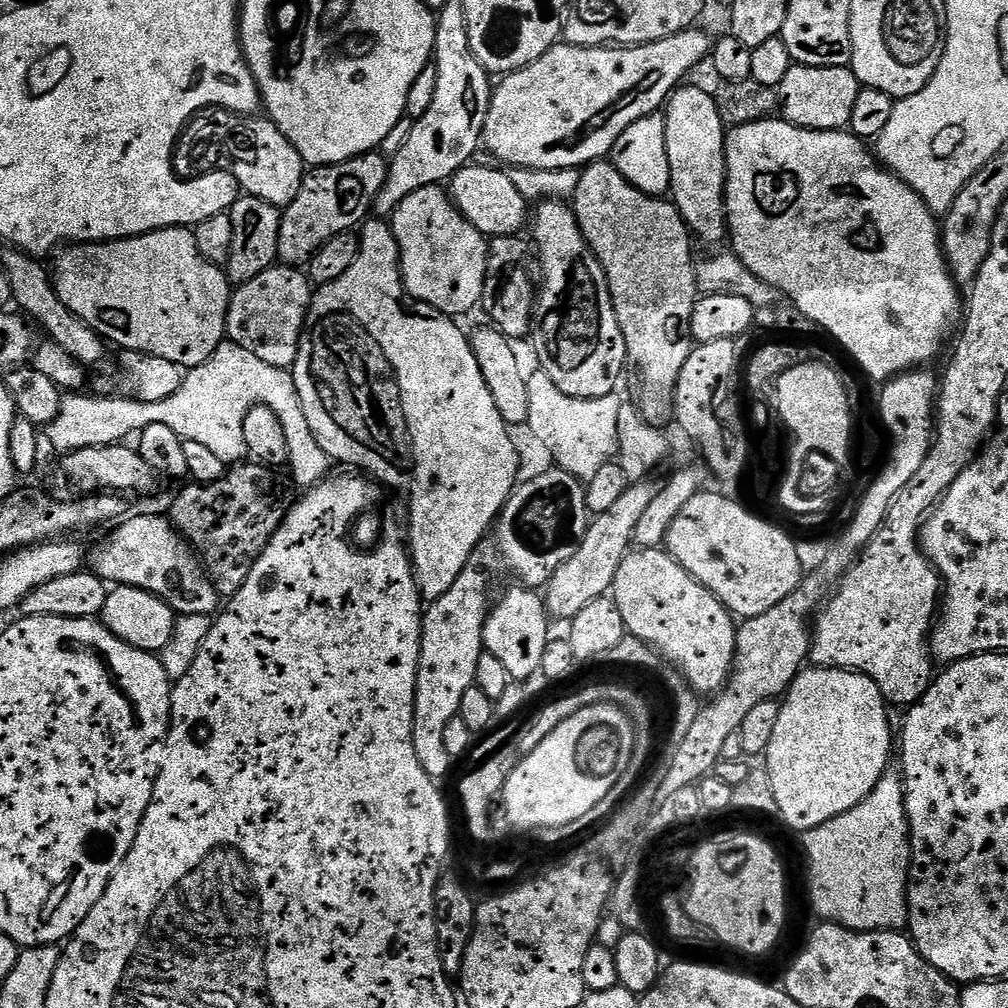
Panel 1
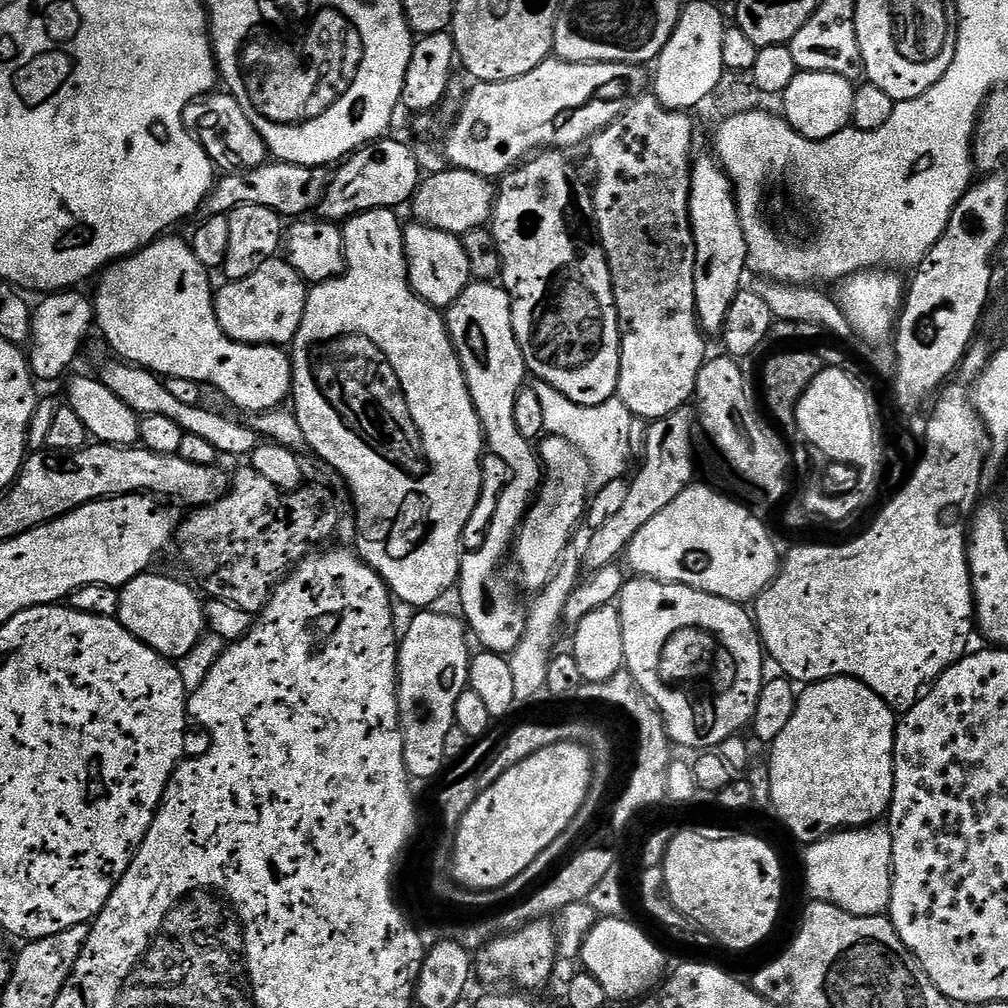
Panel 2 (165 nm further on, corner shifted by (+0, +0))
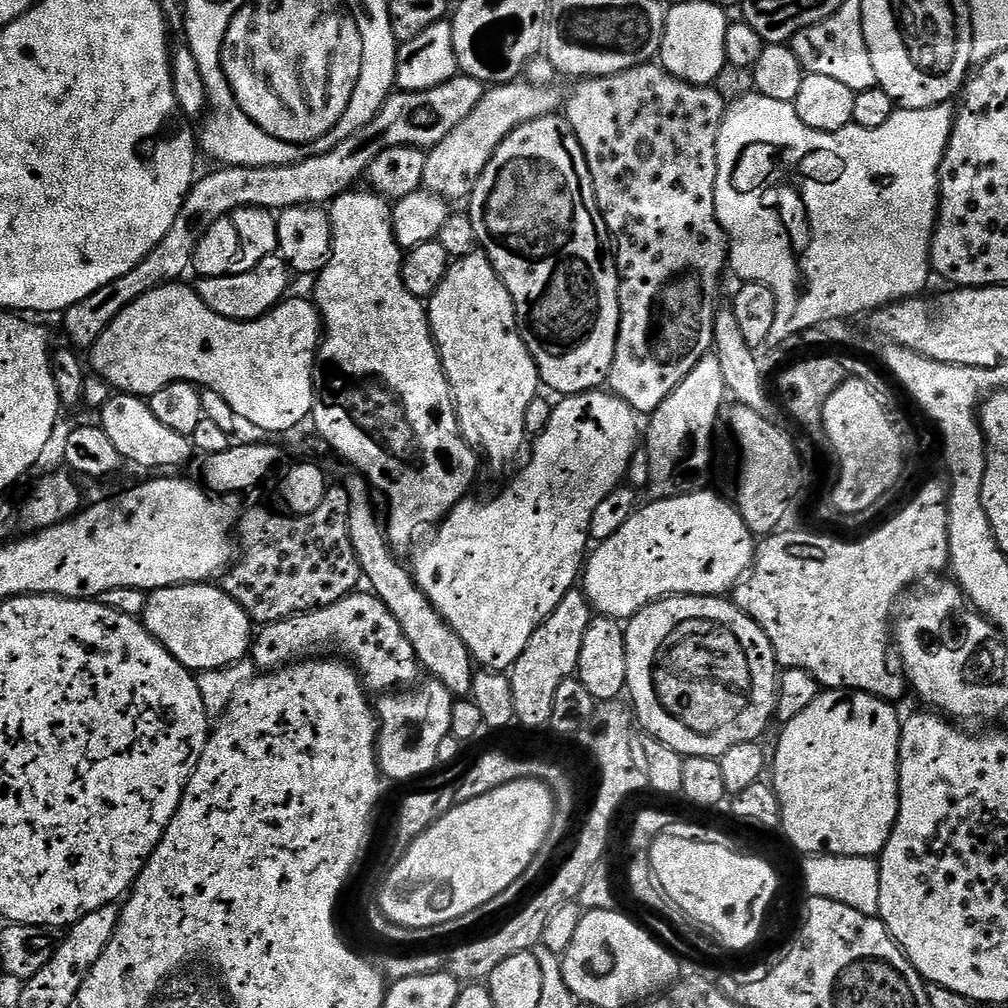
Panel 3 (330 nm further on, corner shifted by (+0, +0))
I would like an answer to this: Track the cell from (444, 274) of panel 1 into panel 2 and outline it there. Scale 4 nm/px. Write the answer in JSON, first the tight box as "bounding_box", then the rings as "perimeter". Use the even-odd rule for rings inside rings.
{"bounding_box":[404,222,472,310],"perimeter":[[[412,222],[404,228],[404,257],[408,259],[408,281],[416,295],[432,307],[447,310],[464,292],[472,280],[470,258],[460,244],[460,237],[437,228]]]}

